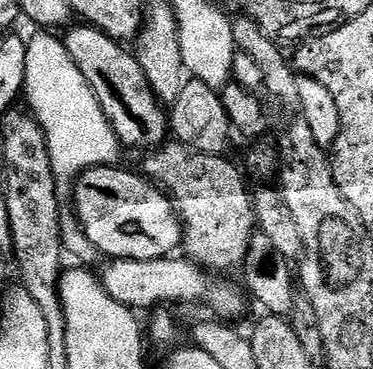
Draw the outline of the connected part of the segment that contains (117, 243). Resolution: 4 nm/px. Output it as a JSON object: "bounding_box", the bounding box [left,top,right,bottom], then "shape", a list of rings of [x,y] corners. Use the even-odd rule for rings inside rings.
{"bounding_box":[73,165,183,261],"shape":[[[102,165],[87,169],[73,186],[73,212],[89,243],[93,243],[96,254],[104,253],[107,259],[152,261],[172,256],[183,244],[183,223],[171,198],[154,181],[119,168]]]}

